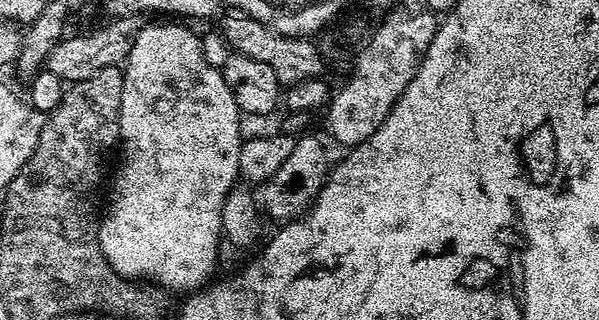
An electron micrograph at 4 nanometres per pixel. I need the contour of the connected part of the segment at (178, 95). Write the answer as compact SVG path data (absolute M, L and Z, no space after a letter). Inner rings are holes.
M150 22L150 30L143 29L134 38L134 42L130 46L130 54L122 65L124 85L122 86L119 143L122 148L124 144L124 161L121 162L120 169L116 172L116 181L113 182L112 193L108 196L108 209L105 212L103 209L102 219L99 221L98 227L100 229L100 249L102 254L106 258L106 262L118 275L133 282L153 282L168 294L173 294L172 292L196 294L217 275L217 273L215 274L216 259L220 256L220 244L222 245L222 233L224 231L222 226L222 206L240 175L238 158L239 148L242 143L239 134L241 110L234 102L234 94L230 94L230 86L226 86L223 71L210 66L210 62L206 62L206 58L202 54L200 36L197 33L192 33L184 25L187 23L172 23L176 24Z

